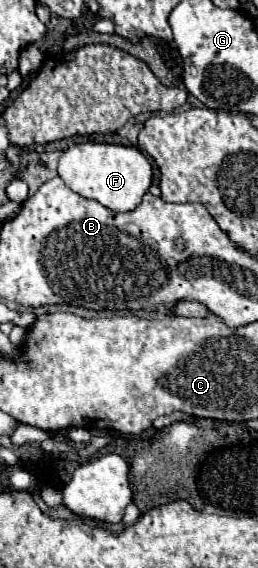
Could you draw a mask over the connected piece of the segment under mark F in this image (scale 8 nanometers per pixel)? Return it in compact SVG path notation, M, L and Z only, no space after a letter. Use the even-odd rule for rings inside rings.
M81 143L69 147L59 159L59 177L81 197L95 199L113 211L133 211L151 185L151 163L135 147L109 143Z

